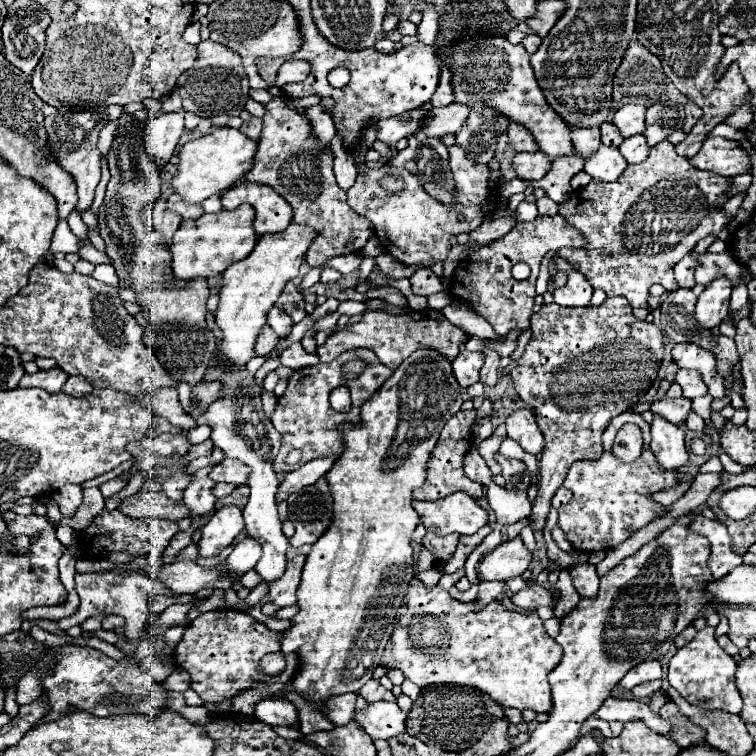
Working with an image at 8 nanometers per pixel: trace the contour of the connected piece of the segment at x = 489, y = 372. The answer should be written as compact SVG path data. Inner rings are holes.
M486 350L486 362L480 372L480 382L486 386L494 386L498 382L498 354L494 350Z

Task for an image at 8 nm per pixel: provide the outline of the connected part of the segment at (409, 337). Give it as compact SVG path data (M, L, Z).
M430 308L422 310L422 312L406 312L402 316L390 316L386 312L366 312L366 322L358 322L344 330L334 332L320 346L320 350L316 350L316 354L318 354L320 362L332 362L342 352L356 350L356 348L370 348L384 366L396 370L412 352L416 352L420 348L432 348L432 350L440 352L444 358L454 360L460 352L458 350L460 344L466 344L468 340L470 340L470 336L464 330L460 330L458 326L448 322L442 312L436 312Z

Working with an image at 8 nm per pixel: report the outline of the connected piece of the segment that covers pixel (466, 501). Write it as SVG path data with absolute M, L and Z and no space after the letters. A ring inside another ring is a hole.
M464 492L444 496L436 502L414 500L412 506L418 512L426 530L436 532L440 536L452 532L474 534L478 528L488 524L488 512L480 508L478 502Z

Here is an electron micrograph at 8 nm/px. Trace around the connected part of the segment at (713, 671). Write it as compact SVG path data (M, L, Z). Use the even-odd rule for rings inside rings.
M706 626L696 634L692 642L688 642L684 648L680 648L670 658L668 668L668 682L678 694L688 700L692 706L704 708L704 710L724 710L728 714L740 714L742 698L736 688L736 662L732 656L728 656L714 638L714 628Z

